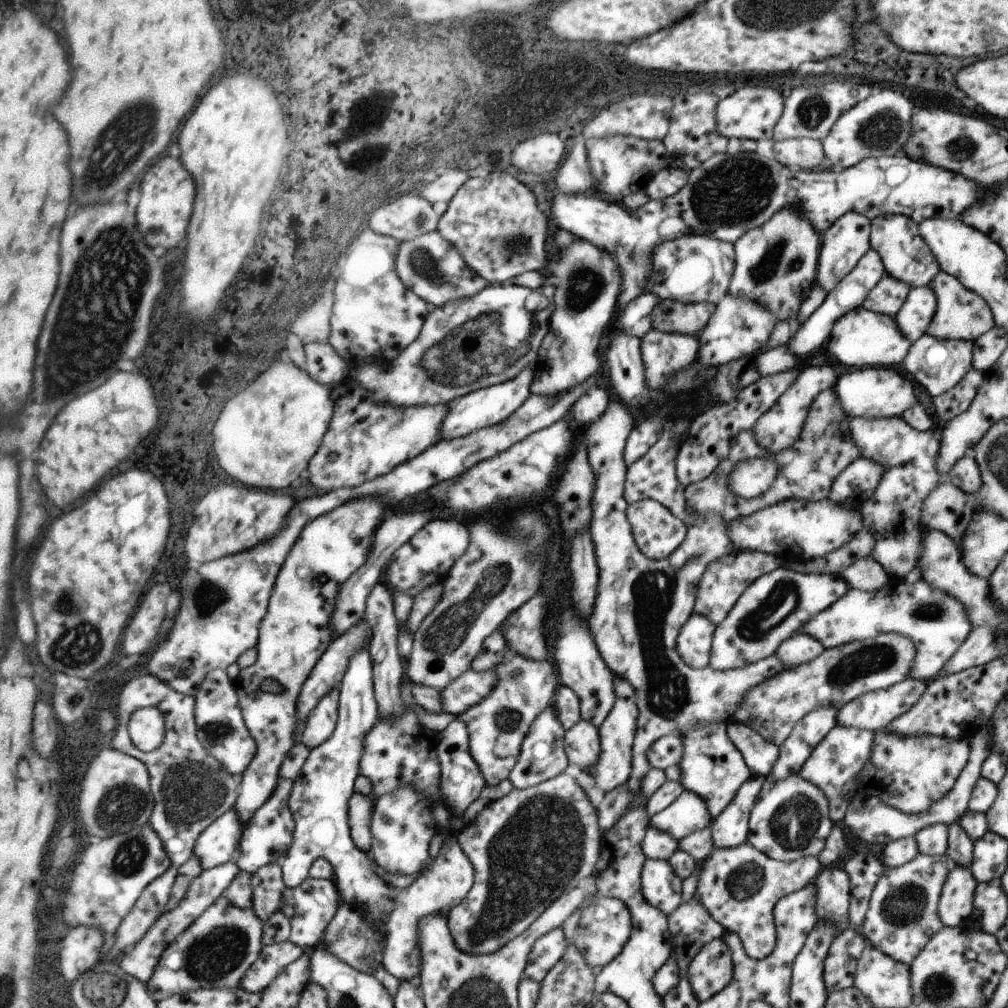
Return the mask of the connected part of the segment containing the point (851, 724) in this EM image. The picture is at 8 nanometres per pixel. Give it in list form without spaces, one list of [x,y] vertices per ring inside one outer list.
[[[905,678],[903,682],[895,684],[893,688],[885,688],[885,690],[875,690],[875,692],[869,692],[865,696],[859,696],[855,700],[851,700],[849,704],[845,704],[843,708],[837,708],[837,726],[841,728],[857,728],[857,730],[869,730],[869,732],[877,732],[877,730],[883,730],[887,724],[891,724],[893,720],[897,720],[899,716],[903,716],[913,704],[919,702],[923,690],[925,690],[925,684],[923,680],[911,680],[911,678]]]

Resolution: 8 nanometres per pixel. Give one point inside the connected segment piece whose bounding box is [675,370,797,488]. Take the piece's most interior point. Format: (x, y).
(711, 434)

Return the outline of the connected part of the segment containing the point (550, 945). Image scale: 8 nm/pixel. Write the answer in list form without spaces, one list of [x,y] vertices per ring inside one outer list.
[[[561,928],[547,932],[547,936],[541,936],[533,946],[523,978],[541,982],[551,972],[551,968],[555,968],[555,964],[559,964],[559,960],[565,956],[567,946],[569,940]]]

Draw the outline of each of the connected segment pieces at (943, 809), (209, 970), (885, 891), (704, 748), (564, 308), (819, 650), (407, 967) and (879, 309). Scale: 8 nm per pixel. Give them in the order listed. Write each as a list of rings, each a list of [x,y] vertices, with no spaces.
[[[987,724],[975,738],[969,740],[969,746],[971,746],[971,754],[969,754],[969,762],[967,766],[963,768],[963,772],[959,774],[953,790],[943,796],[943,800],[939,800],[937,804],[933,804],[927,812],[921,812],[921,814],[905,814],[901,810],[895,810],[887,804],[883,804],[877,796],[857,796],[851,800],[849,808],[847,808],[847,814],[843,818],[843,824],[845,828],[857,836],[861,842],[865,844],[891,844],[895,840],[903,840],[903,838],[913,838],[915,834],[919,834],[923,828],[931,828],[935,824],[943,824],[943,826],[953,826],[955,822],[959,822],[965,812],[969,810],[969,800],[971,800],[971,792],[977,784],[977,780],[981,778],[981,766],[985,764],[985,758],[989,756],[989,738],[991,738],[991,726]]]
[[[241,872],[231,888],[227,888],[227,892],[223,892],[223,896],[183,936],[179,936],[171,948],[167,948],[155,978],[147,982],[151,994],[157,1002],[163,1002],[199,990],[239,988],[265,948],[265,942],[261,940],[263,934],[265,922],[261,922],[255,910],[253,874]]]
[[[917,854],[915,860],[903,864],[901,868],[887,868],[875,884],[875,892],[869,900],[869,910],[859,928],[867,944],[879,948],[893,960],[909,966],[929,944],[929,940],[943,928],[943,922],[939,918],[939,898],[951,872],[949,866],[951,862],[945,854]]]
[[[697,724],[691,730],[685,730],[683,734],[683,758],[677,764],[679,766],[679,784],[683,784],[683,790],[697,794],[705,800],[707,810],[711,814],[711,820],[715,820],[727,804],[737,796],[739,788],[753,776],[751,770],[743,764],[741,754],[727,738],[727,724]]]
[[[571,242],[557,256],[561,258],[549,274],[549,284],[555,286],[555,310],[551,314],[549,334],[539,346],[539,356],[535,362],[537,366],[531,366],[535,372],[531,380],[531,392],[539,396],[565,394],[565,390],[575,388],[595,372],[599,366],[595,350],[599,346],[603,328],[609,326],[611,318],[615,316],[621,284],[621,274],[615,260],[605,250],[599,250],[589,242]]]
[[[799,628],[789,640],[785,640],[779,646],[775,656],[777,656],[777,660],[781,660],[781,664],[785,668],[799,668],[803,664],[817,660],[823,652],[825,652],[823,644],[819,640],[803,634]]]
[[[455,836],[445,838],[439,856],[427,864],[423,872],[419,872],[417,880],[395,894],[395,910],[387,918],[385,924],[385,944],[383,944],[383,968],[395,976],[399,982],[419,982],[421,974],[421,942],[419,942],[419,922],[429,916],[449,916],[449,910],[457,908],[471,886],[475,884],[475,870]]]
[[[885,274],[883,280],[871,290],[871,294],[861,306],[875,314],[885,314],[885,316],[895,318],[897,312],[903,308],[909,292],[911,288],[905,282],[899,282],[893,276]]]

